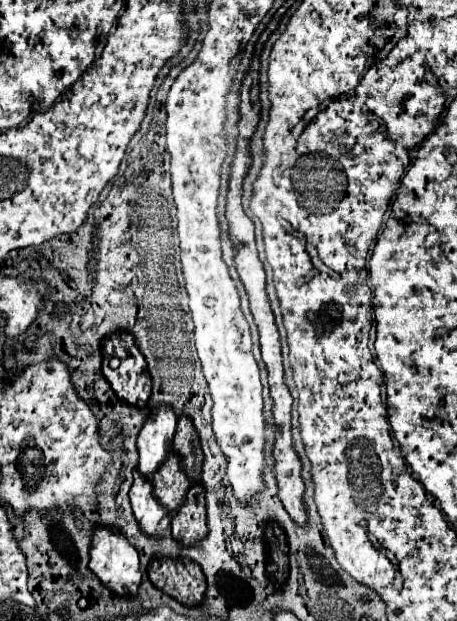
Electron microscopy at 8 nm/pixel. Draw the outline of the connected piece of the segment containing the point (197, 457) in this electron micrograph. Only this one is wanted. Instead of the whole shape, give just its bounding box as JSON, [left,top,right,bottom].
[173,414,203,482]

